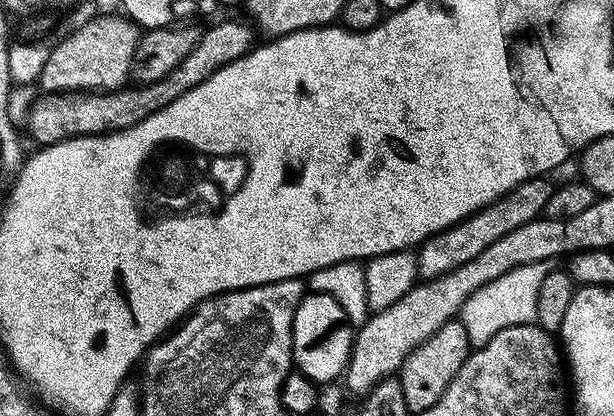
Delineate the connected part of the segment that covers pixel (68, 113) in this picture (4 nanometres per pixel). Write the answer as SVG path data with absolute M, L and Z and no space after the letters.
M228 19L225 23L216 23L209 31L205 30L199 41L190 49L190 57L182 61L174 69L153 83L143 85L125 85L119 91L61 91L44 93L40 100L28 111L28 135L41 148L61 143L67 139L77 139L83 135L109 135L122 129L130 129L138 125L138 121L146 121L158 109L166 109L182 97L182 93L190 93L194 85L202 85L218 69L230 65L253 50L252 35L254 27L251 22L239 23L236 19Z

